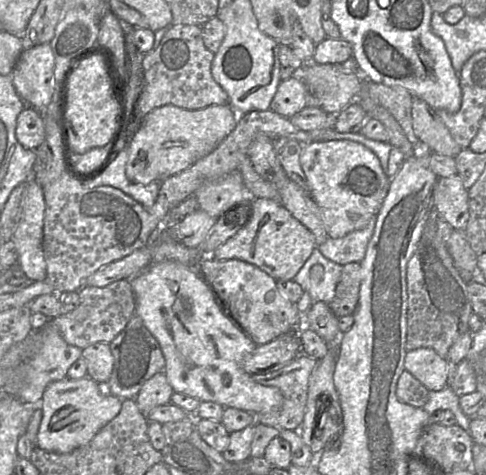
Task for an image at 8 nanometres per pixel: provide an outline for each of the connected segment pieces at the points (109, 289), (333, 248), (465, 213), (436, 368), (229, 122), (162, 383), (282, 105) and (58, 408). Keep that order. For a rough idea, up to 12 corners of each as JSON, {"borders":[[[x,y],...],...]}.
{"borders":[[[131,281],[83,285],[50,319],[68,344],[110,344],[135,313]],[[376,216],[365,227],[341,238],[328,238],[317,248],[342,266],[361,263]],[[456,174],[438,178],[436,215],[464,232],[469,194]],[[407,351],[404,367],[429,391],[447,386],[447,360]],[[231,106],[153,109],[129,145],[147,185],[210,154],[235,129]],[[165,373],[143,384],[134,400],[147,416],[170,403],[173,392]],[[294,75],[280,82],[270,104],[290,118],[308,106],[308,88]],[[88,376],[51,382],[35,446],[69,453],[123,400]]]}

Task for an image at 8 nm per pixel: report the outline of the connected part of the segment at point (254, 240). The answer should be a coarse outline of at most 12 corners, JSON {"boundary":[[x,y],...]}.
{"boundary":[[254,198],[210,256],[293,280],[314,235],[279,200]]}

